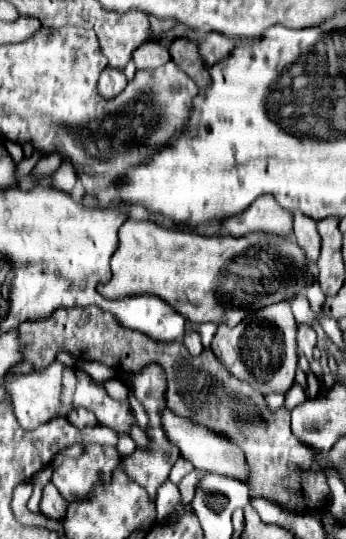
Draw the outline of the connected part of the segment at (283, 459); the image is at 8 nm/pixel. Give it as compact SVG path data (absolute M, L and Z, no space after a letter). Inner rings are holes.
M94 306L58 308L46 320L26 320L18 330L24 342L24 358L33 364L35 371L52 364L56 354L64 350L74 358L102 362L126 374L138 374L150 364L162 366L168 382L166 406L174 408L178 416L186 416L188 420L198 420L200 424L210 424L210 428L226 432L246 452L252 496L270 498L300 512L314 510L316 504L320 506L330 498L326 476L318 466L318 456L326 458L326 454L314 452L314 448L306 448L306 444L298 444L290 432L290 412L280 408L276 414L270 414L264 406L264 396L238 378L226 374L210 350L204 350L194 358L180 342L158 342L142 332L126 330L118 326L110 314Z

